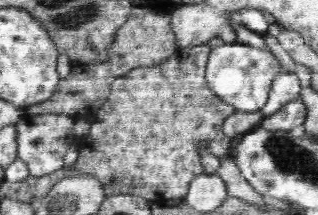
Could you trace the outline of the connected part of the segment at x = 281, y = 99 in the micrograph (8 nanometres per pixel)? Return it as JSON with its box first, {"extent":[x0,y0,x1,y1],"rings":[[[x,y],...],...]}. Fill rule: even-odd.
{"extent":[260,73,302,117],"rings":[[[282,73],[274,80],[267,104],[260,110],[265,117],[276,115],[289,101],[300,97],[302,88],[297,75]]]}

